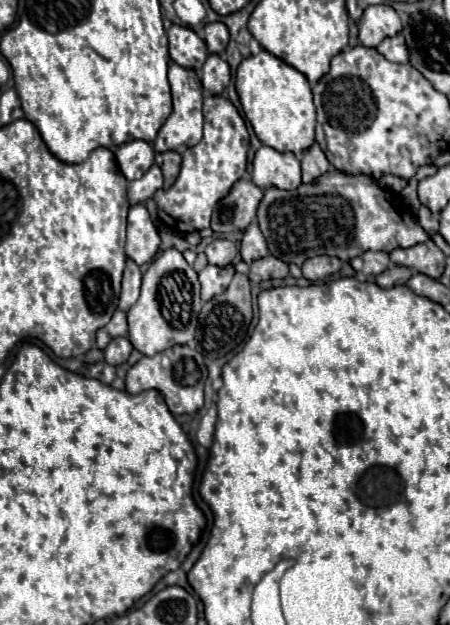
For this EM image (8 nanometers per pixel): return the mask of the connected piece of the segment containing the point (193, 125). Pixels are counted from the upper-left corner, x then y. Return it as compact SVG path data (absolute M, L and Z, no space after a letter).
M170 63L170 67L168 67L168 81L170 81L170 89L172 89L174 109L172 109L170 117L166 119L166 123L162 125L162 129L158 131L158 137L154 139L154 151L158 151L158 153L162 153L162 151L184 153L186 149L194 147L194 143L198 143L202 139L202 99L204 99L204 91L202 91L202 83L200 83L196 71L180 67L176 63Z

